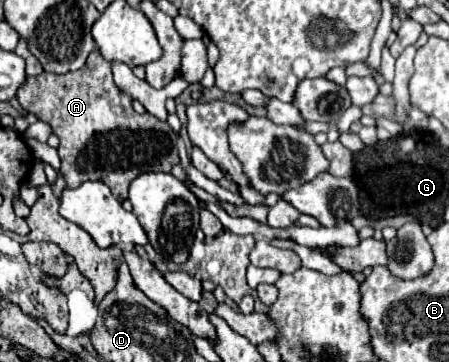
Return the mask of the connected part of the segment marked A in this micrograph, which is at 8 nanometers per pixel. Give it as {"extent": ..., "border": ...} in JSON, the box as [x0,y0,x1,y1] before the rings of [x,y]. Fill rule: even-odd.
{"extent":[17,48,179,202],"border":[[[97,48],[89,54],[81,70],[29,76],[17,92],[17,100],[25,112],[47,122],[53,134],[59,136],[59,172],[69,188],[77,188],[87,180],[101,180],[123,202],[127,200],[129,182],[141,174],[141,170],[171,172],[171,166],[179,162],[175,146],[177,134],[167,122],[133,110],[131,96],[115,86],[111,62],[107,62]],[[115,130],[119,130],[119,134],[111,134]]]}

